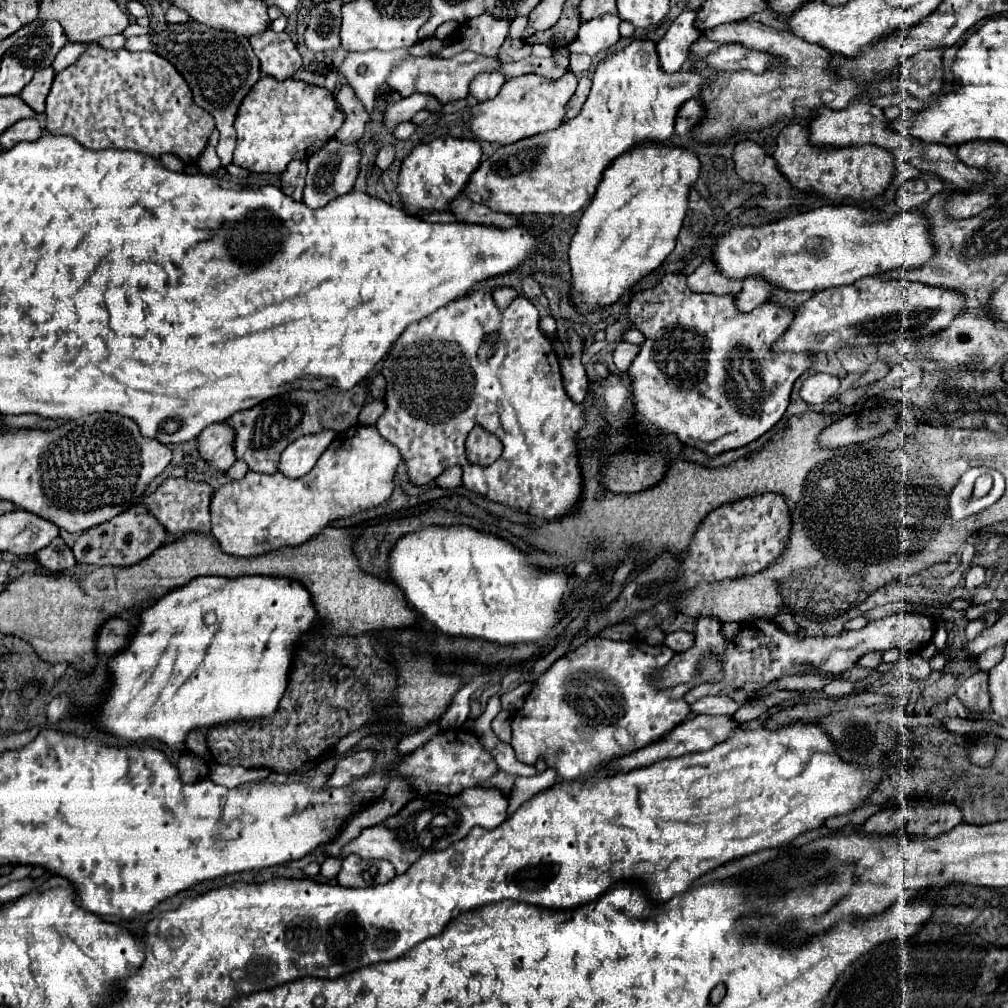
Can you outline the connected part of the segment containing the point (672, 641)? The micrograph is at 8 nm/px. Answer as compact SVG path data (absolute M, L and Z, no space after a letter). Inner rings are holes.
M678 630L678 632L668 634L666 640L664 640L664 644L666 644L668 648L672 648L674 652L682 652L682 650L686 650L688 646L692 646L692 642L694 642L692 634L690 634L690 632L684 632L684 630Z

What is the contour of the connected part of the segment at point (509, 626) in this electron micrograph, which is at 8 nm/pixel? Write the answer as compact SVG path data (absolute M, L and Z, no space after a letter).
M426 526L426 528L420 528L418 532L414 534L408 534L404 538L400 538L396 542L396 546L392 548L390 556L388 556L388 562L390 562L390 574L392 574L392 580L402 588L406 600L410 602L410 606L420 612L428 622L432 622L440 632L448 634L448 636L476 636L476 638L484 638L484 640L490 640L490 642L496 642L496 644L526 644L526 642L534 642L534 640L540 640L544 636L548 636L552 632L552 628L556 624L560 624L560 606L564 606L566 602L566 594L572 592L572 584L574 580L564 574L564 572L542 572L542 570L536 570L532 566L528 566L526 562L526 554L522 554L520 550L516 550L510 542L502 540L502 538L496 538L492 534L486 534L486 532L478 532L478 530L472 530L468 526L452 526L452 528L442 528L442 526Z

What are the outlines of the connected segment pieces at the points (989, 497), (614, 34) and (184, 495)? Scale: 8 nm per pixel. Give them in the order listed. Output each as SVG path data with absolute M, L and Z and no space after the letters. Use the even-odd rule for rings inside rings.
M982 466L968 470L968 472L960 478L960 482L958 482L956 488L952 490L952 494L950 494L952 520L954 520L954 522L960 522L960 520L964 520L964 518L968 518L968 516L972 516L972 514L978 514L980 510L984 510L984 508L992 506L996 500L1000 500L1002 494L1004 494L1004 478L1000 476L998 470L982 468ZM986 472L992 474L992 478L994 478L994 488L992 488L986 496L982 496L982 498L970 500L976 478L978 478L980 474L986 474Z
M612 14L584 22L580 26L578 38L568 46L570 52L584 52L594 58L596 54L608 50L620 40L618 24L620 24L620 18Z
M168 478L164 484L158 486L158 490L150 496L142 498L142 504L152 512L152 516L156 516L170 534L186 534L190 530L196 532L210 532L210 514L208 514L208 506L210 506L210 498L212 498L212 490L206 482L192 482L188 478Z

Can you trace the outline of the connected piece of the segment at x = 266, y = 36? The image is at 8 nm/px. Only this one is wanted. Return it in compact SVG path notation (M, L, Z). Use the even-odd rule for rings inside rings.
M266 30L250 38L254 54L260 60L260 70L276 80L286 80L302 66L302 56L286 32Z

